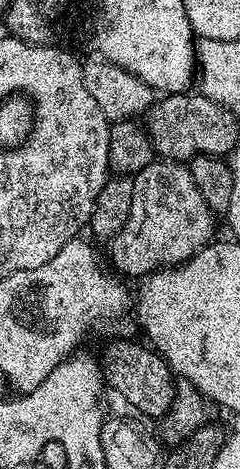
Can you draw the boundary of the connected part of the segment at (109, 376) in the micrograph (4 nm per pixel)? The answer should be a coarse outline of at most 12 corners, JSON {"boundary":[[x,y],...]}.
{"boundary":[[120,339],[104,382],[134,410],[163,420],[178,383],[163,356]]}

